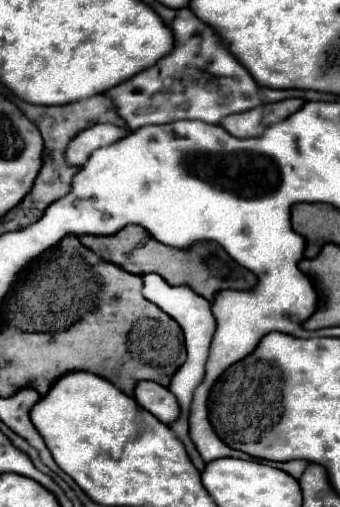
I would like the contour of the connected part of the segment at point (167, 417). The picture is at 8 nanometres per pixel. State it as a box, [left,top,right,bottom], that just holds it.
[134,380,180,426]

